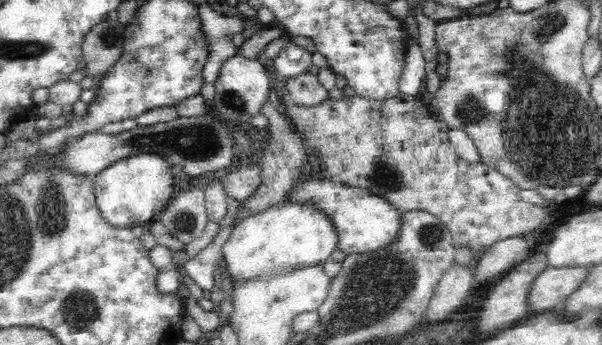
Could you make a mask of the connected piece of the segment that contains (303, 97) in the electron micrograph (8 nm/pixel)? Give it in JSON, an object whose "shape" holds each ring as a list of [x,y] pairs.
{"shape":[[[309,72],[285,80],[291,101],[302,108],[317,107],[329,98],[328,92],[322,87],[318,77]]]}

